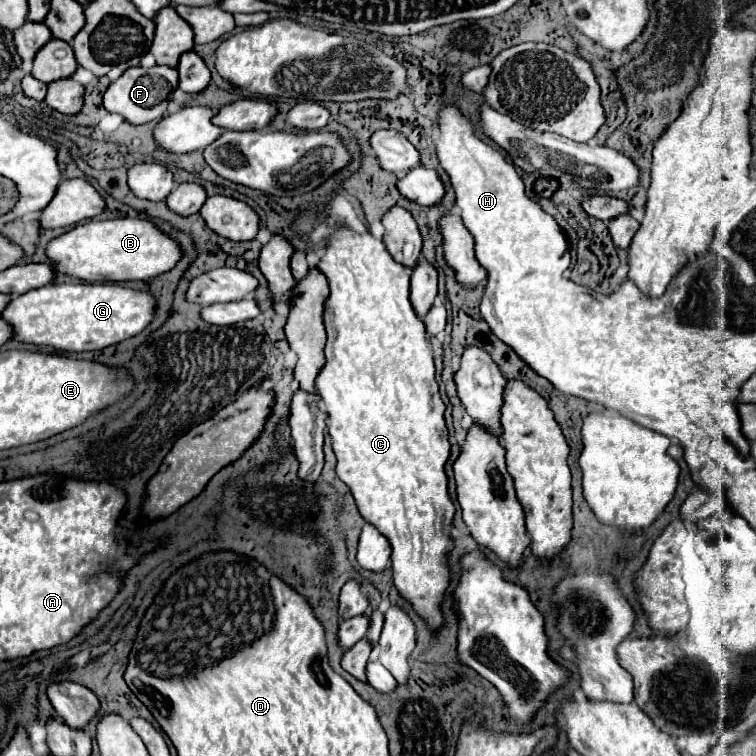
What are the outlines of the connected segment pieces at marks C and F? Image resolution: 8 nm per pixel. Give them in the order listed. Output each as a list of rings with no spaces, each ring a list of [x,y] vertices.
[[[334,225],[328,243],[326,243],[326,253],[324,257],[316,263],[318,271],[322,271],[328,279],[328,299],[324,301],[324,329],[326,329],[326,345],[324,345],[324,357],[326,363],[322,365],[320,373],[316,375],[316,391],[320,393],[324,407],[328,409],[328,433],[332,439],[332,449],[338,459],[336,473],[338,477],[350,487],[360,515],[370,521],[392,545],[392,569],[394,569],[394,585],[400,591],[402,597],[406,597],[412,607],[426,619],[430,629],[438,629],[444,623],[440,603],[444,597],[444,591],[448,589],[450,583],[450,573],[446,567],[446,553],[452,549],[452,539],[450,539],[450,525],[454,517],[454,505],[448,497],[448,479],[444,473],[444,463],[448,461],[450,455],[450,443],[448,443],[448,429],[444,423],[444,403],[438,395],[438,383],[434,379],[434,361],[432,361],[432,349],[430,341],[426,337],[424,321],[414,313],[412,303],[410,303],[410,275],[404,271],[400,263],[392,259],[392,255],[386,251],[384,243],[376,237],[372,237],[368,231],[366,233],[356,233],[348,225]]]
[[[156,65],[150,69],[130,67],[104,93],[104,107],[110,113],[122,115],[126,121],[130,121],[134,125],[156,121],[164,115],[166,105],[168,105],[168,97],[174,91],[174,85],[178,85],[178,71],[172,67],[164,67],[164,65]]]

